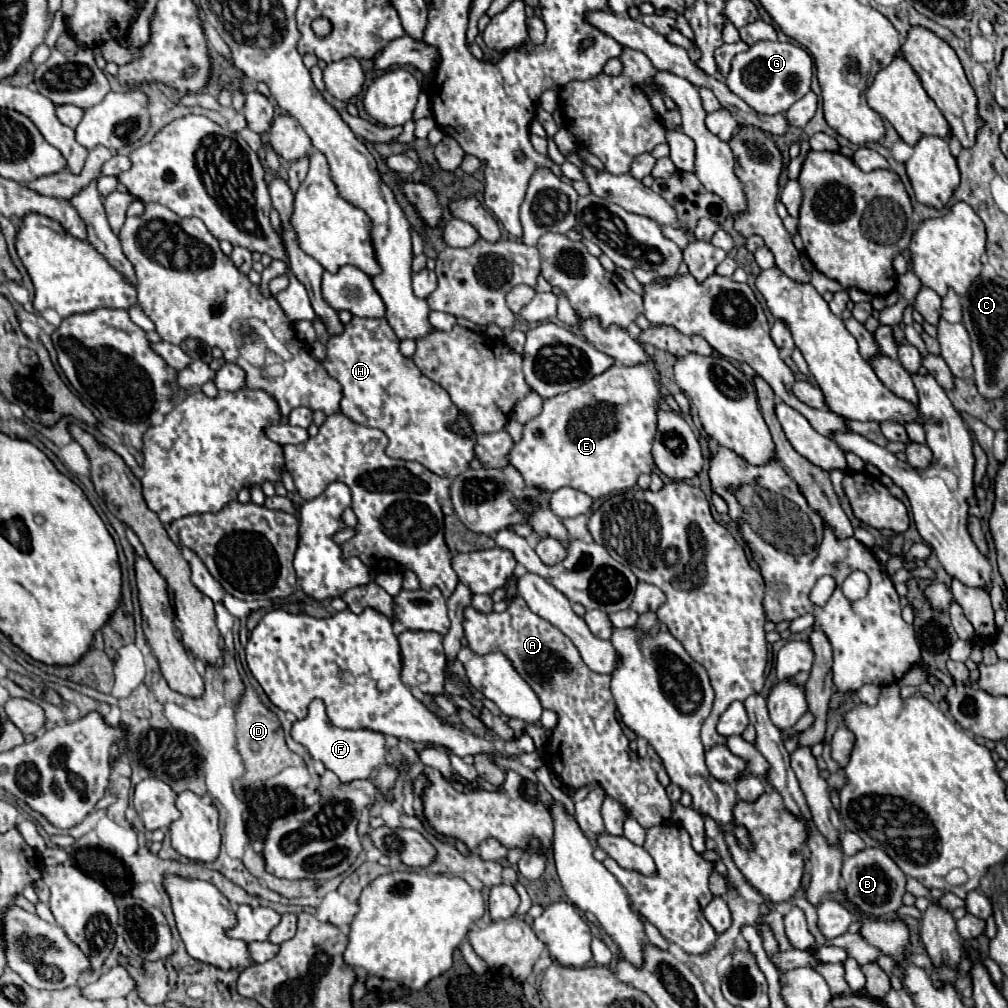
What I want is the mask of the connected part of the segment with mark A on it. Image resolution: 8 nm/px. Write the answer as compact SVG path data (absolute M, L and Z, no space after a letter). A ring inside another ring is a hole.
M514 597L512 605L504 613L494 613L494 611L480 613L472 605L466 607L464 635L468 639L468 647L474 653L480 653L480 655L494 653L494 651L504 653L512 661L512 667L520 673L520 677L524 677L524 681L528 681L532 691L538 695L542 709L550 709L558 715L558 723L552 729L552 737L548 741L548 751L544 753L544 761L550 767L550 771L556 773L558 779L562 779L562 783L566 787L582 789L590 783L598 783L606 791L606 795L610 799L618 801L622 805L622 809L626 811L626 815L636 819L644 829L662 825L670 819L672 805L670 805L670 799L668 799L664 787L656 779L656 771L652 769L650 757L642 759L636 753L632 753L628 747L628 737L622 733L622 727L616 721L616 701L610 691L612 677L598 675L592 669L588 669L588 665L582 661L574 643L560 629L556 629L552 623L548 623L542 617L538 617L536 613L532 613L522 597Z

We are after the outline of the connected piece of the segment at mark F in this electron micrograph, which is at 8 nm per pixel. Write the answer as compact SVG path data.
M320 699L310 703L310 711L304 719L296 721L292 727L292 739L304 745L312 759L320 759L326 769L334 771L342 783L348 783L352 779L368 779L372 769L378 765L384 765L386 747L384 747L384 735L370 731L370 729L340 729L328 721L328 715L324 711L324 705Z

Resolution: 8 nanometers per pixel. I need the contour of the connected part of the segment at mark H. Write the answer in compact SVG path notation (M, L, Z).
M352 317L352 321L344 325L344 333L338 337L330 337L326 345L326 371L342 385L342 413L360 425L384 431L384 435L390 441L386 447L388 457L418 461L432 473L448 479L458 477L470 467L470 461L476 459L476 439L472 435L472 429L470 435L460 435L450 429L460 409L452 403L444 387L424 377L414 365L414 361L398 351L400 339L396 337L396 333L392 333L392 327L386 319Z

